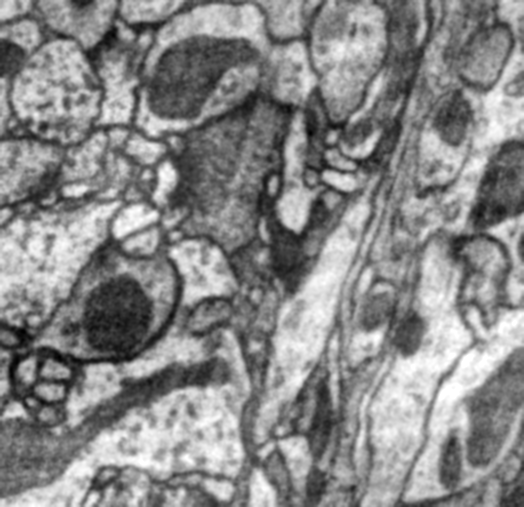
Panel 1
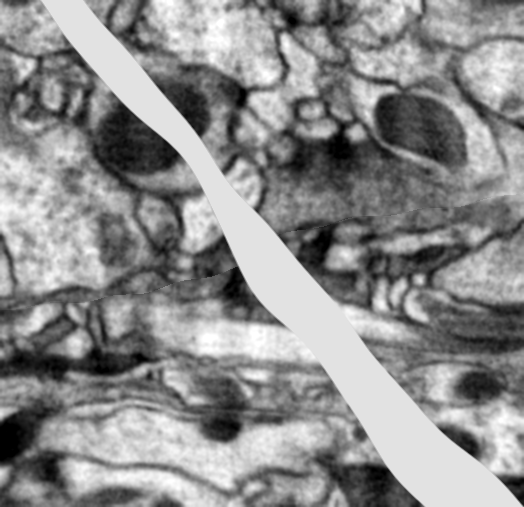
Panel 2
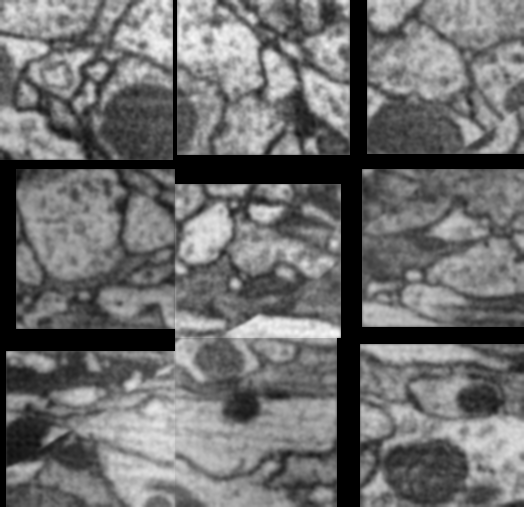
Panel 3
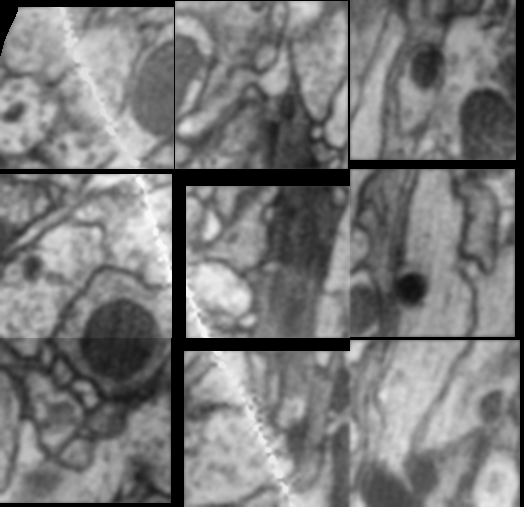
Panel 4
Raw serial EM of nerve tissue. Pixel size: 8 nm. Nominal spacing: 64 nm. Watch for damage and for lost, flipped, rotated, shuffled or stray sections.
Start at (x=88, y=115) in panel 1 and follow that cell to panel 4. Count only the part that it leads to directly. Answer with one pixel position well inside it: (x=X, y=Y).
(x=20, y=114)

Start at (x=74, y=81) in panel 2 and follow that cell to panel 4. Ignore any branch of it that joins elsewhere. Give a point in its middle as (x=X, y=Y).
(x=65, y=372)

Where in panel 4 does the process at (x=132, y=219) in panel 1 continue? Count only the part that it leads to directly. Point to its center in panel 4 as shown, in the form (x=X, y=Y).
(x=90, y=211)

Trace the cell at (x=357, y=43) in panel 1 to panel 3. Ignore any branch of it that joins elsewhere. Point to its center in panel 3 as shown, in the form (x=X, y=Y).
(x=491, y=269)

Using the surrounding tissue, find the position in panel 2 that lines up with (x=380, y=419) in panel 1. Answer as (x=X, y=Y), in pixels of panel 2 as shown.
(x=127, y=419)

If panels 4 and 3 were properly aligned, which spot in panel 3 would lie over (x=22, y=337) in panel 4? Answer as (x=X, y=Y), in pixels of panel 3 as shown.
(x=139, y=26)

